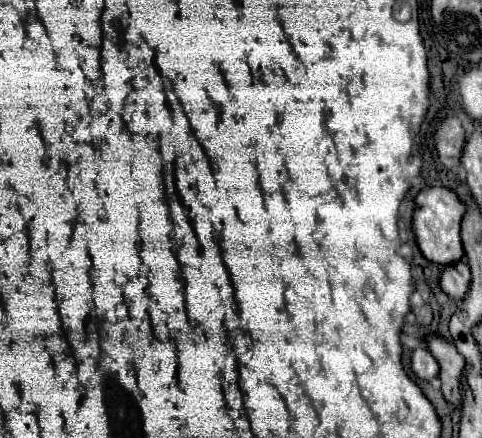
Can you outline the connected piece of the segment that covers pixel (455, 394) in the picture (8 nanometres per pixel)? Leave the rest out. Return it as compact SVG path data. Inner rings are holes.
M438 334L426 336L426 350L438 360L440 364L440 382L444 398L456 406L460 406L460 374L464 370L464 358L456 350L454 344L446 342Z

